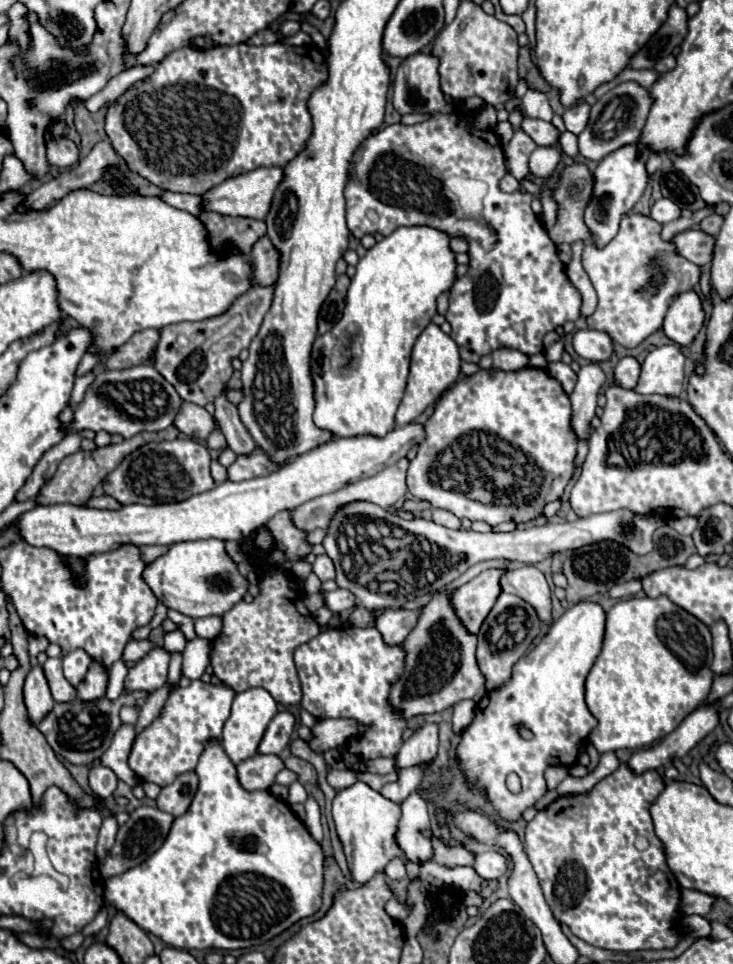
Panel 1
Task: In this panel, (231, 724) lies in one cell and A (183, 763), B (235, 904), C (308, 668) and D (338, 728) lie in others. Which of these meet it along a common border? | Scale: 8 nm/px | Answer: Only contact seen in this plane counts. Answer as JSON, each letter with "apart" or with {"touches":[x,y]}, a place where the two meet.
{"A":{"touches":[227,718]},"B":{"touches":[227,753]},"C":"apart","D":"apart"}

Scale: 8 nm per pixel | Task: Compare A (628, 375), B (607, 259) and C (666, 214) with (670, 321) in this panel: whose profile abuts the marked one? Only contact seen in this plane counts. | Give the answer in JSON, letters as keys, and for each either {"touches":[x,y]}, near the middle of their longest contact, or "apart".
{"A":"apart","B":{"touches":[671,303]},"C":"apart"}

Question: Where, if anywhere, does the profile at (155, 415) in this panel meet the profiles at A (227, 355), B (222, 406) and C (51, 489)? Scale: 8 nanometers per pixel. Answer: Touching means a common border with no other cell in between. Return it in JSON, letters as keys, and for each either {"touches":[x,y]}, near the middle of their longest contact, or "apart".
{"A":{"touches":[167,381]},"B":"apart","C":{"touches":[149,431]}}

